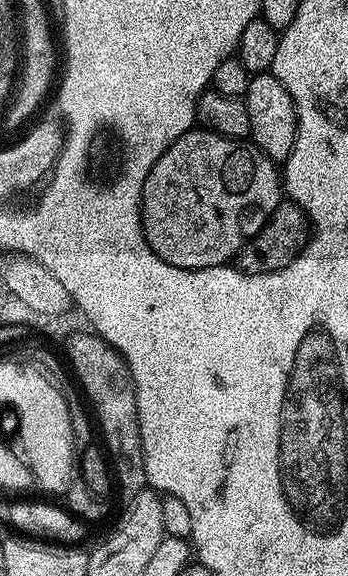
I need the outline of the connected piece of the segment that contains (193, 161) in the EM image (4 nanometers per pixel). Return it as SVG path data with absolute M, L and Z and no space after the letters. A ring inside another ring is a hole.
M191 128L188 133L180 136L168 147L164 152L164 156L160 156L160 160L156 160L156 164L152 164L152 172L148 172L148 176L144 180L144 188L142 189L142 231L148 240L148 248L152 248L152 252L156 256L160 256L160 260L185 270L207 270L213 266L227 265L231 260L237 259L238 251L247 245L246 238L250 238L250 240L257 239L259 232L266 226L267 220L273 216L279 206L283 205L283 202L284 182L280 177L279 167L264 152L260 152L257 146L246 140L226 138L222 134L214 133L213 130Z

